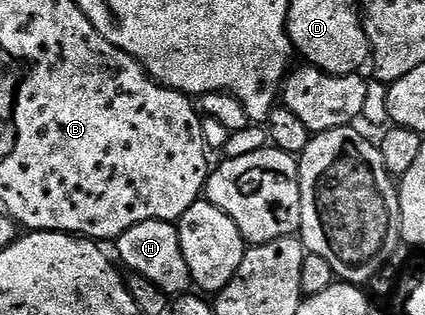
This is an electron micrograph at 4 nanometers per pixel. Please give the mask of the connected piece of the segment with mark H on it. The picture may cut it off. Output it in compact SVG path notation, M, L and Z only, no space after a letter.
M170 220L141 222L114 241L113 248L119 251L117 260L128 273L153 282L169 298L178 298L192 291L189 266L185 266L185 254L181 254L181 238L178 227Z

